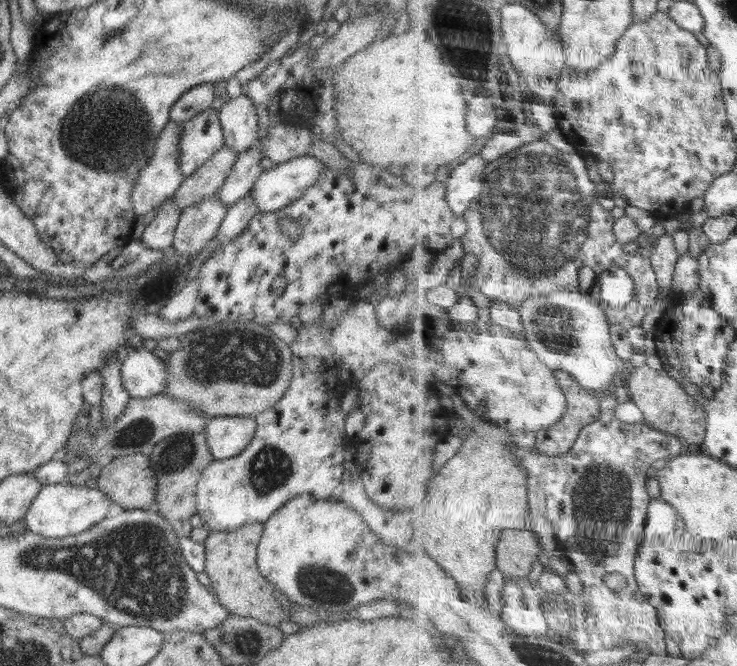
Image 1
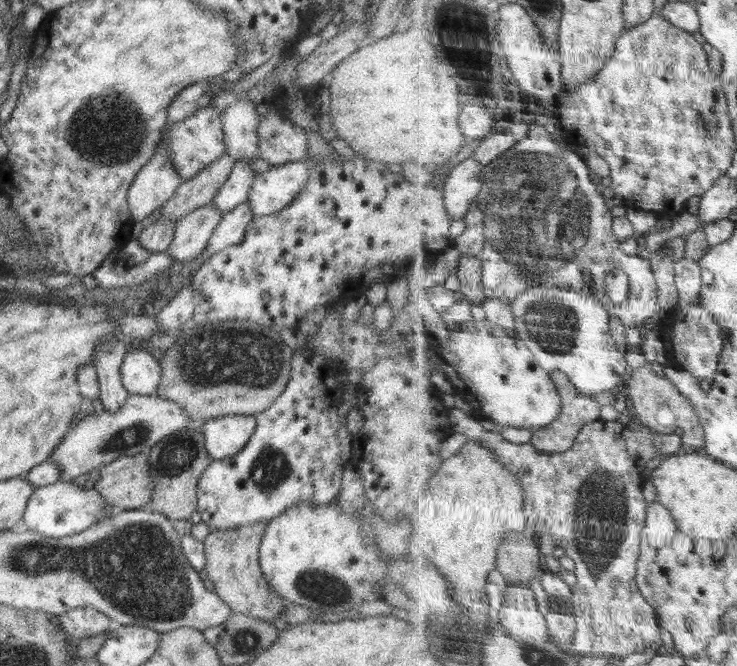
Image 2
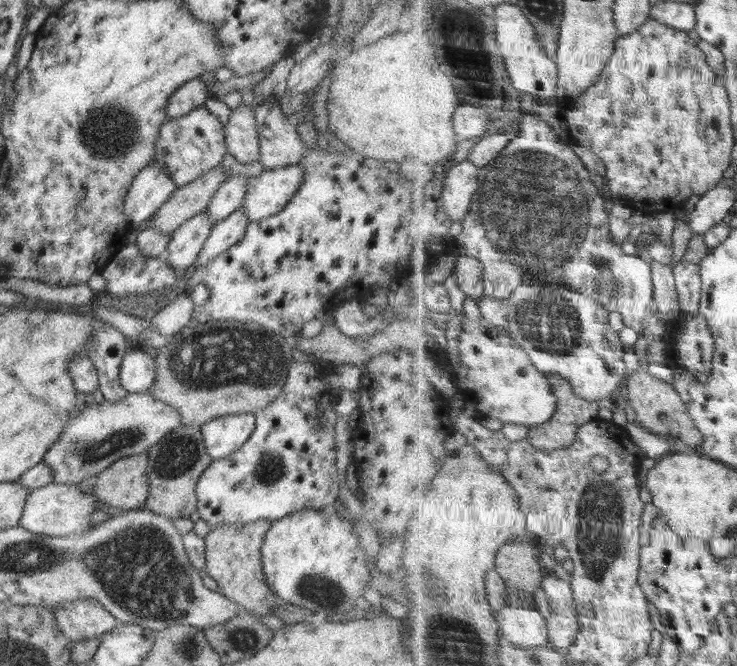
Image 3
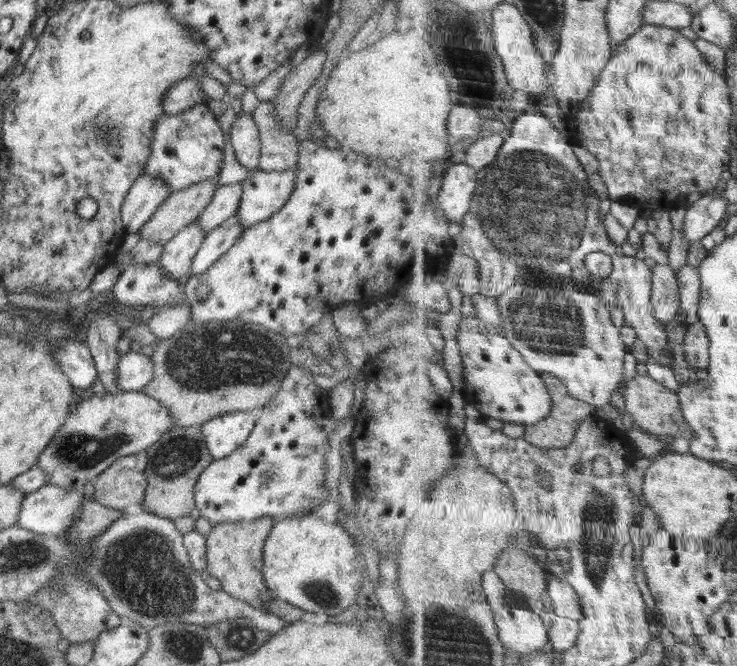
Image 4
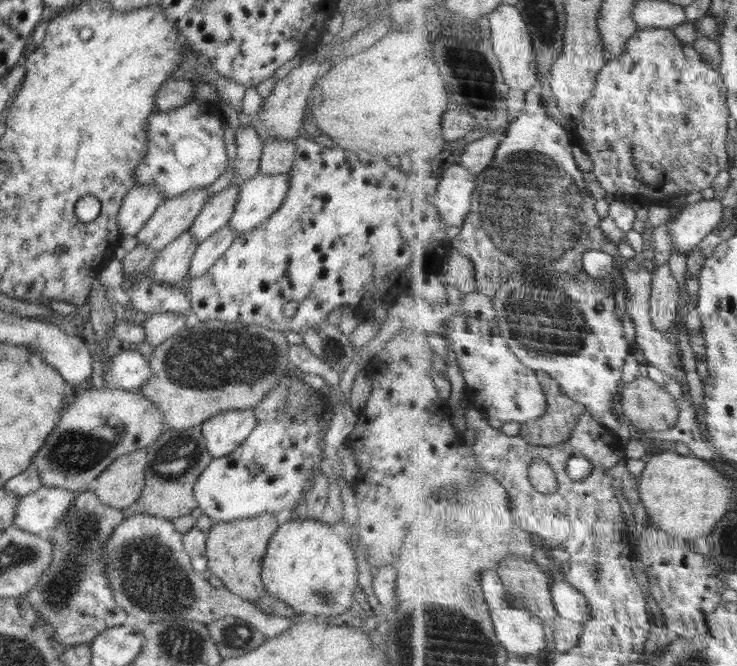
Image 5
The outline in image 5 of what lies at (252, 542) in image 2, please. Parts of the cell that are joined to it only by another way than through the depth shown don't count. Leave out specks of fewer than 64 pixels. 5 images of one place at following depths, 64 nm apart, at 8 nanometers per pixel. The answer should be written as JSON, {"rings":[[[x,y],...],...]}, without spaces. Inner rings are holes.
{"rings":[[[264,513],[251,519],[236,519],[228,522],[214,522],[207,534],[207,568],[224,583],[224,588],[244,600],[254,602],[268,594],[261,570],[264,554],[270,538],[278,528],[276,515]]]}

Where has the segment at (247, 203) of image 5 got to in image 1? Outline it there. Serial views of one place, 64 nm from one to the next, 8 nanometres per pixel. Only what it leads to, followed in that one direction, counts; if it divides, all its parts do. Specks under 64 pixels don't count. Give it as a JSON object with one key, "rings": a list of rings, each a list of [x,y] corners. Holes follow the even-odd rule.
{"rings":[[[308,154],[264,170],[251,190],[257,212],[276,212],[300,199],[320,178],[324,166]]]}

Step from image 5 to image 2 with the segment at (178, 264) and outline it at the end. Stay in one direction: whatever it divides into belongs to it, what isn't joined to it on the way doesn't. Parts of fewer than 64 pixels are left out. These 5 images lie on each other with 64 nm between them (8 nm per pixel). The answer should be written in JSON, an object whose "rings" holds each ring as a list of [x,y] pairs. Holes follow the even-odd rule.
{"rings":[[[212,203],[182,216],[175,223],[173,239],[166,253],[178,262],[199,258],[222,216]]]}

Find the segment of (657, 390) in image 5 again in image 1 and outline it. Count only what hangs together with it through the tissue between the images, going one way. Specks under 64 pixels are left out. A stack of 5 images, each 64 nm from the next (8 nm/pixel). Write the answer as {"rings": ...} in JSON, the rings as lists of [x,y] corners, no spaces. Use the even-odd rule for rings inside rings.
{"rings":[[[647,364],[638,366],[630,371],[628,387],[631,390],[632,400],[643,411],[645,422],[656,429],[679,436],[687,446],[705,445],[707,440],[707,413],[700,401],[694,400],[688,392],[668,372],[656,370]]]}

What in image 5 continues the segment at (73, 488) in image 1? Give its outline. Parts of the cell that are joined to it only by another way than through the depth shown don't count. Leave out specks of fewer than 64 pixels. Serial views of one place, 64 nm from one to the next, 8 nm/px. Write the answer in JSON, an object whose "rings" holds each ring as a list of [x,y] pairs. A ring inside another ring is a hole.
{"rings":[[[41,486],[26,496],[19,497],[13,525],[32,535],[49,539],[60,517],[72,507],[76,493],[64,488]]]}

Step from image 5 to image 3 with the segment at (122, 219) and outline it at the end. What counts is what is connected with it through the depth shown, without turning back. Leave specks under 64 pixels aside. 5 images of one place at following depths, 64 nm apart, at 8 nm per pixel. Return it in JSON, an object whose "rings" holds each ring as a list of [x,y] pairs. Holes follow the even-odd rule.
{"rings":[[[153,160],[134,177],[124,202],[124,214],[130,226],[136,228],[150,219],[174,192],[176,184],[164,168]]]}

